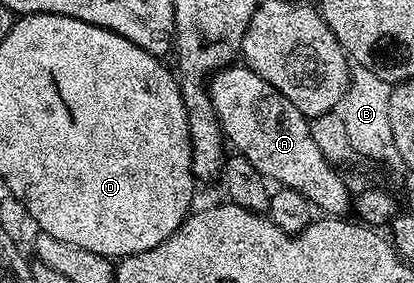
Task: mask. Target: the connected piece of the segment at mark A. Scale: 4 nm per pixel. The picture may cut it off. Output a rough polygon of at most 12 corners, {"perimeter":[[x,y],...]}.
{"perimeter":[[244,66],[207,84],[226,141],[341,218],[351,191],[309,120]]}

